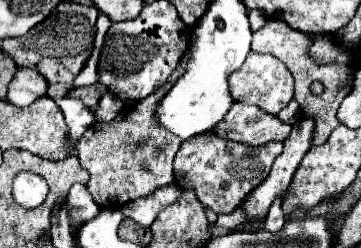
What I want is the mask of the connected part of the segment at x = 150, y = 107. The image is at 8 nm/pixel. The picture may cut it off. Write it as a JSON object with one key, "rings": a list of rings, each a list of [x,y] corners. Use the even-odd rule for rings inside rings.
{"rings":[[[187,54],[183,56],[179,68],[173,72],[169,82],[141,100],[139,104],[125,108],[117,118],[113,118],[107,124],[93,124],[79,144],[75,146],[75,154],[79,156],[83,168],[89,172],[87,188],[95,200],[95,204],[101,204],[101,208],[121,208],[127,202],[149,196],[155,188],[173,184],[173,156],[179,150],[181,140],[177,136],[171,136],[163,128],[157,128],[153,120],[155,104],[165,96],[165,92],[175,84],[175,80],[183,74],[187,64]],[[143,164],[153,164],[153,170],[143,168]],[[103,194],[103,196],[101,196]]]}

